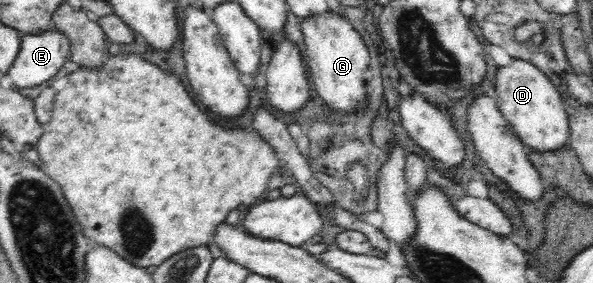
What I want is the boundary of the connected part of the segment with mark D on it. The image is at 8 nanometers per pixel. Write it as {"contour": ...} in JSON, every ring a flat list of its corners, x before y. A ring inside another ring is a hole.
{"contour":[[513,56,509,65,497,66,495,77,497,105,527,147,552,150,568,143,568,116,562,93,539,66]]}

